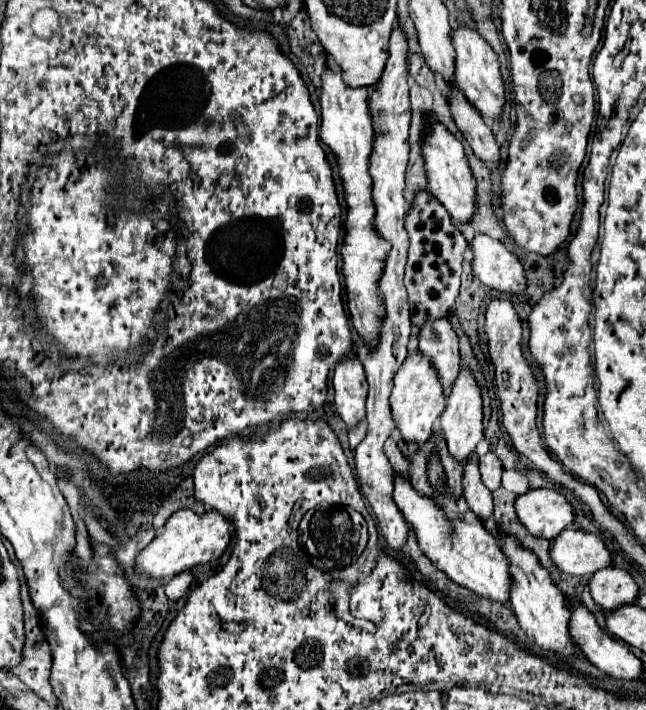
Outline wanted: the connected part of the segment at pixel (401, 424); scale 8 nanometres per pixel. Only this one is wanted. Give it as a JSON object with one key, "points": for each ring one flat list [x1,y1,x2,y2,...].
{"points":[[420,353,408,355,404,365,398,369,398,373,394,377,394,389,390,395,390,407,392,407,392,417,396,421,400,439,408,445,410,443,414,443,418,447,426,445,432,435,438,415,444,411,444,393,438,383,436,371,432,369,430,361,424,355,420,355]]}

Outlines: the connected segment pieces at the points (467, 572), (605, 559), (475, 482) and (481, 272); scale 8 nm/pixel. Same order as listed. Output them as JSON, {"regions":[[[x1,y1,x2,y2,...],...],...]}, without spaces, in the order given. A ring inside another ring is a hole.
{"regions":[[[396,475,394,485,394,501,400,505,404,517,414,527,414,533,418,537,420,549,432,559,432,563,442,569,454,583,490,599,502,605,510,605,510,591,512,591,512,575,510,575,510,561,502,553,498,539,476,519,462,521,460,519,460,533,456,541,448,541,444,537,444,521,440,521,440,515,436,513,436,505,432,505,432,499,422,497,406,479]],[[574,527,552,539,550,559,560,571,578,577,590,577,596,569,610,565,610,553,604,543,596,535]],[[476,453,468,459,464,467,464,479,462,479,462,489,464,489,464,501,466,507,480,519,488,521,492,517,492,493,484,487,480,481,480,471,478,471,478,457]],[[480,233,472,239,470,249,474,255,472,271,486,287,504,293,520,293,526,289,522,263,512,251,504,247,502,241]]]}

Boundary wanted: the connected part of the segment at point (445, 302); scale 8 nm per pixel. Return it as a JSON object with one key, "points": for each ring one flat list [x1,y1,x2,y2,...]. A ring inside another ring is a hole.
{"points":[[426,189,414,193,412,207,406,213,404,229,410,237,406,277,404,277,404,285,408,289,408,299,410,299,410,319,412,325,422,329,426,323,436,321,438,317,446,317,450,313,450,305,454,305,458,297,462,261,468,243,464,235,452,225,452,219,444,209,444,205]]}

